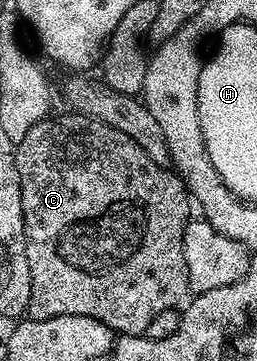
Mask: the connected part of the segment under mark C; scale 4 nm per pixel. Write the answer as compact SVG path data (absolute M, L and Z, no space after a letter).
M68 111L65 117L52 115L39 121L34 127L30 127L30 131L26 131L26 135L18 142L16 166L22 191L26 259L30 263L30 287L32 290L28 300L27 316L31 320L41 321L58 315L86 315L98 319L117 334L138 337L147 334L150 319L154 319L154 315L158 315L158 311L175 309L189 296L186 255L182 251L182 239L190 220L188 191L184 188L184 182L180 180L179 173L154 163L154 159L150 159L150 155L142 147L138 147L138 143L134 143L134 139L130 139L130 135L122 135L122 131L97 121L95 117L75 111Z

